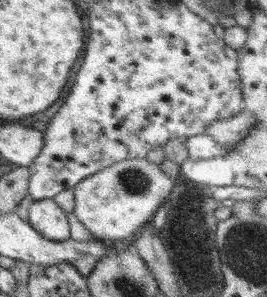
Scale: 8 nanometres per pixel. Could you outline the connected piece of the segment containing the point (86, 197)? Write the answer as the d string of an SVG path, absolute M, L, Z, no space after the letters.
M146 157L113 162L73 186L76 204L73 213L95 240L128 240L150 224L154 213L170 196L174 183L163 165L156 165Z

